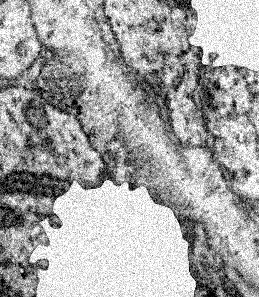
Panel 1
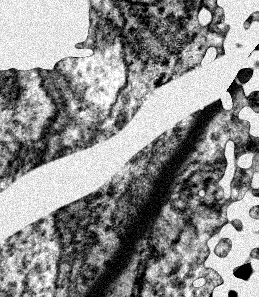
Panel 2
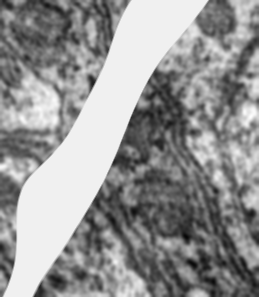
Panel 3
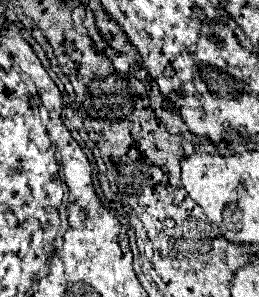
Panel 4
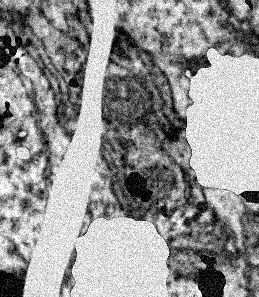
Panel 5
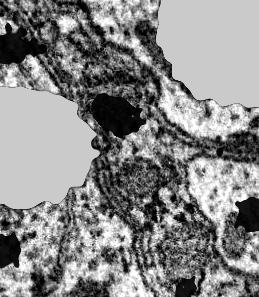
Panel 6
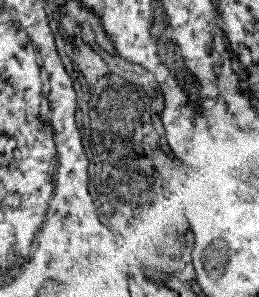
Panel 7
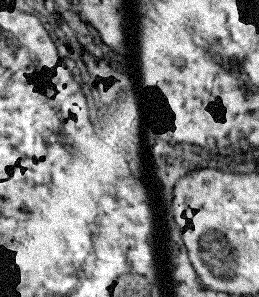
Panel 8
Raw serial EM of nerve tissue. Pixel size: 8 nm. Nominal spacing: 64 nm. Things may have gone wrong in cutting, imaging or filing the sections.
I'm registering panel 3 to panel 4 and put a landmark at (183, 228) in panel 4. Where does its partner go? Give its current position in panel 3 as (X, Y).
(51, 48)

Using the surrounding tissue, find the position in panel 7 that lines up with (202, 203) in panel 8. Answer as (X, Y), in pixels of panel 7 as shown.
(220, 215)

